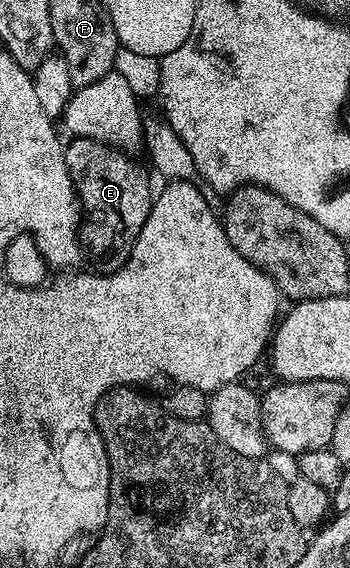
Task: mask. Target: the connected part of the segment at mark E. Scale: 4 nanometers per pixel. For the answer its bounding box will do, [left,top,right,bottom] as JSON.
[63,138,151,274]

